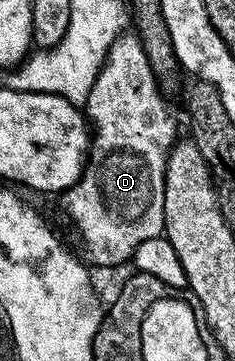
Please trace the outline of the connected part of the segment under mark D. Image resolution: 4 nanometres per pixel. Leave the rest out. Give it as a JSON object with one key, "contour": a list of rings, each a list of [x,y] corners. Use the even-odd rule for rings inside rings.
{"contour":[[[128,31],[116,38],[116,42],[108,48],[108,57],[104,61],[104,66],[100,68],[100,74],[96,76],[94,87],[90,91],[86,102],[86,116],[90,122],[90,148],[88,150],[88,160],[84,166],[84,174],[70,188],[65,189],[62,194],[64,200],[64,213],[72,220],[72,225],[76,228],[76,233],[80,236],[80,241],[84,244],[84,249],[88,252],[87,260],[93,266],[96,265],[120,265],[123,261],[131,262],[136,256],[136,249],[146,243],[146,239],[154,239],[161,236],[164,231],[164,192],[166,191],[166,163],[168,162],[168,150],[172,148],[177,140],[176,125],[172,122],[172,113],[168,110],[168,105],[164,102],[164,97],[160,94],[158,74],[152,70],[150,59],[146,57],[146,51],[140,45],[140,39],[135,32]]]}

